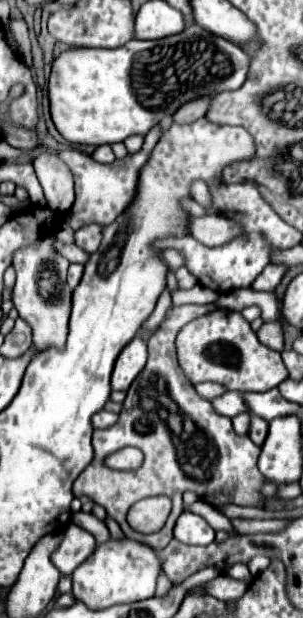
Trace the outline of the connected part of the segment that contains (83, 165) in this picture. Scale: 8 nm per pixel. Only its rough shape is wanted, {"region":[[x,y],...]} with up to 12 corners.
{"region":[[161,131],[141,151],[109,165],[77,149],[55,151],[75,177],[67,223],[113,223],[137,197],[141,167]]}

